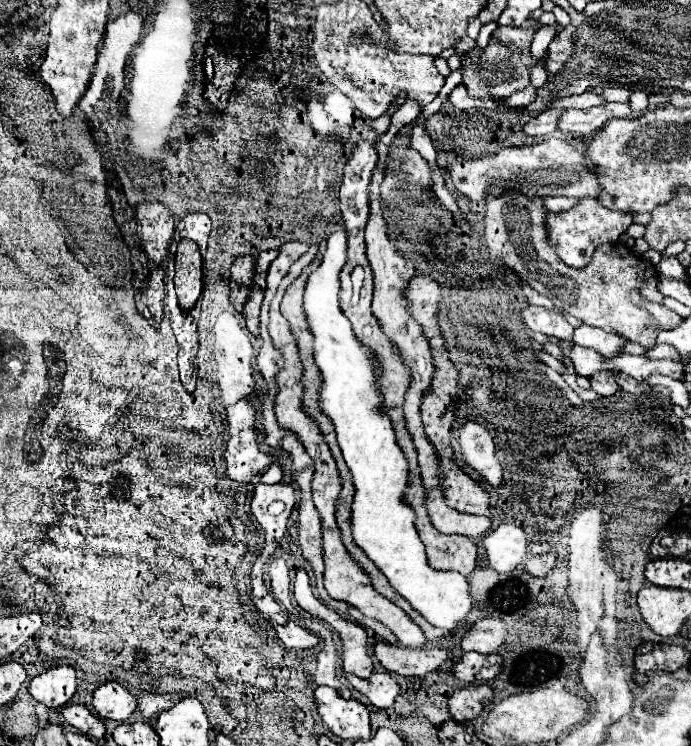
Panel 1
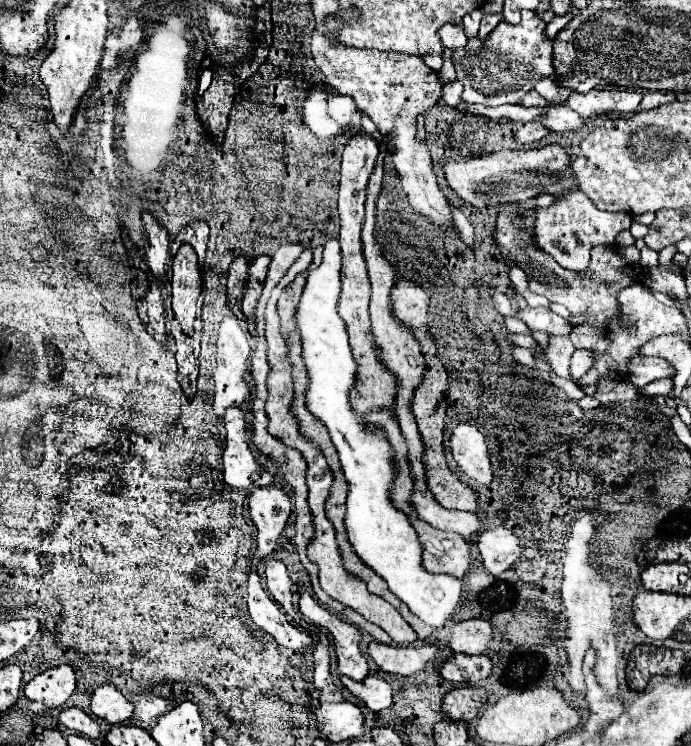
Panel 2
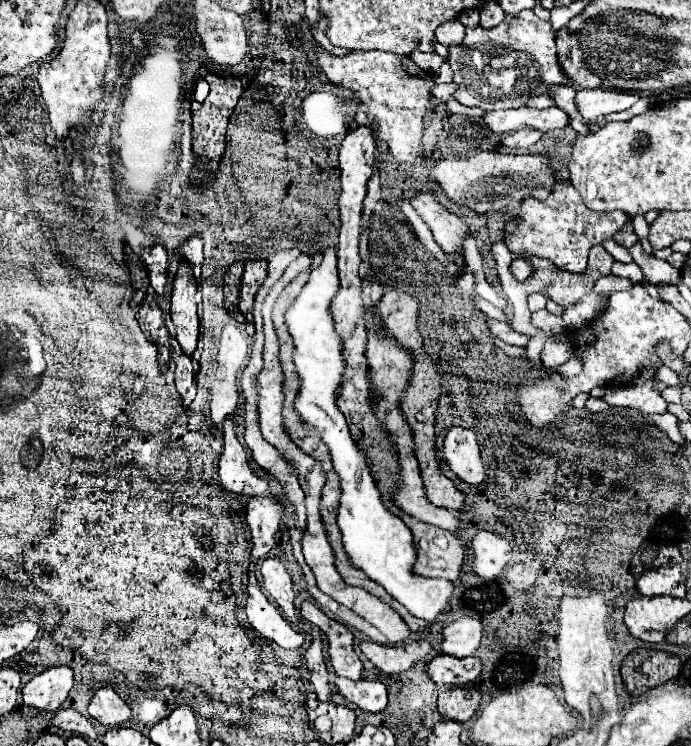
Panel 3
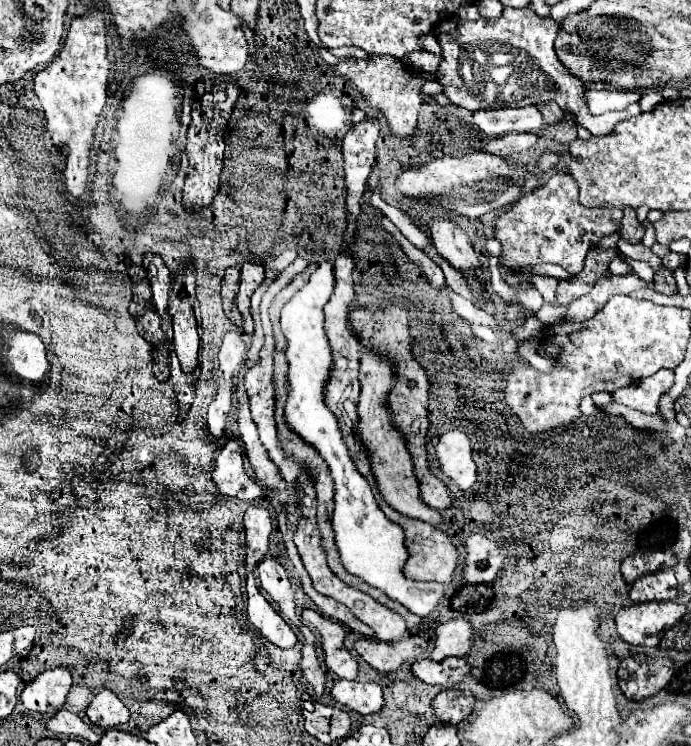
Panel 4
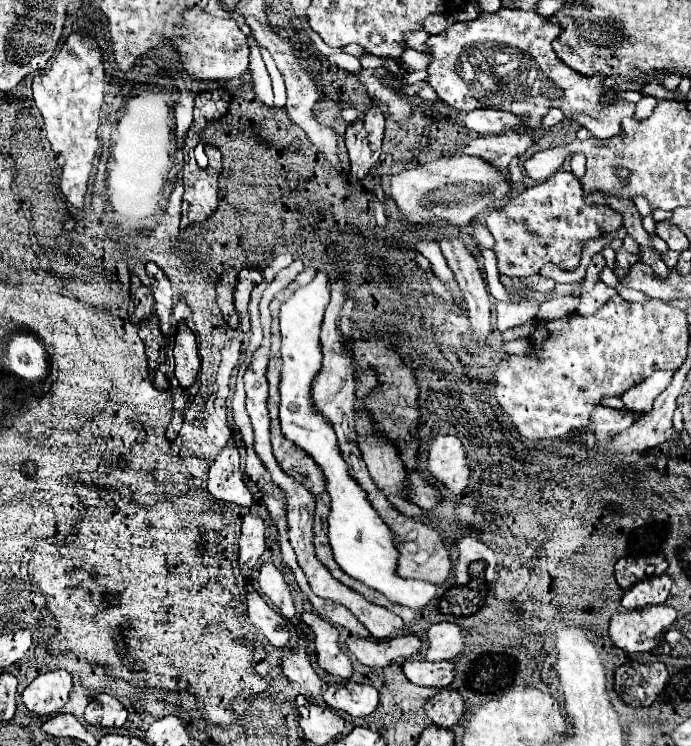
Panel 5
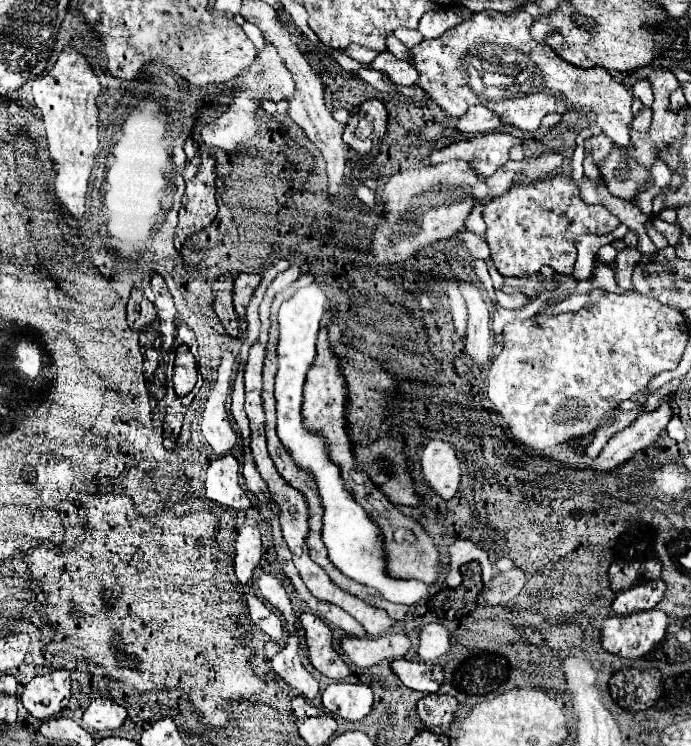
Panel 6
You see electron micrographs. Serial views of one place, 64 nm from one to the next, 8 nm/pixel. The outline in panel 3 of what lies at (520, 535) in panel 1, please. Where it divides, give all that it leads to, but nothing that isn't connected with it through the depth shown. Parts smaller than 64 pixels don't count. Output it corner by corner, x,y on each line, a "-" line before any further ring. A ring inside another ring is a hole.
476,534
470,542
472,572
484,580
494,580
502,574
510,560
512,546
498,534

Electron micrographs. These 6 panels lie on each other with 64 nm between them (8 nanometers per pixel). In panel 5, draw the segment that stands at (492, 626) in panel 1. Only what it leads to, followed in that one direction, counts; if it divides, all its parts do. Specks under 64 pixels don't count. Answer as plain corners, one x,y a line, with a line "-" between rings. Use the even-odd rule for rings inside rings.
450,622
432,624
426,630
426,660
428,662
442,662
450,660
452,656
458,656
464,646
464,632

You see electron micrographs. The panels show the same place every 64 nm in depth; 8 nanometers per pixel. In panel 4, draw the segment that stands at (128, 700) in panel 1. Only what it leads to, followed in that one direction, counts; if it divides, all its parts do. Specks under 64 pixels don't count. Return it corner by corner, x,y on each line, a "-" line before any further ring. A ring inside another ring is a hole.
102,690
90,702
86,716
92,724
108,730
108,728
116,728
120,724
126,724
128,718
130,718
130,712
120,702
120,698
116,694
112,694
110,690

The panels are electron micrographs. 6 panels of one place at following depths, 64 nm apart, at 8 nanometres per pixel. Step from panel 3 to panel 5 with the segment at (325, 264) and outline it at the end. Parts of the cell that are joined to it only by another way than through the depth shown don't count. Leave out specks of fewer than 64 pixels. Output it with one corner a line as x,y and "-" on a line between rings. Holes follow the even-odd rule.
318,272
316,278
294,292
290,300
280,306
280,332
282,332
282,372
280,372
280,428
286,440
294,442
304,454
308,454
324,474
326,492
330,496
328,514
328,544
332,548
336,564
352,578
382,592
390,602
402,604
414,610
422,610
436,596
436,586
422,580
404,580
396,576
398,552
392,544
390,528
380,520
378,512
368,504
360,486
348,476
348,466
336,448
336,434
316,412
312,412
312,400
308,400
308,388
312,376
320,370
320,324
324,310
330,302
328,276

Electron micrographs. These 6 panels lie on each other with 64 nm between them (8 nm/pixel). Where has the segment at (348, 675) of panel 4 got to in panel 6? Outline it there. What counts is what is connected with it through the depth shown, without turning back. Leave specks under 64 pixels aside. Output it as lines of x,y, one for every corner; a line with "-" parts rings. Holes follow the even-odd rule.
302,614
298,620
304,628
310,664
332,680
344,680
348,666
332,646
332,630
316,614

